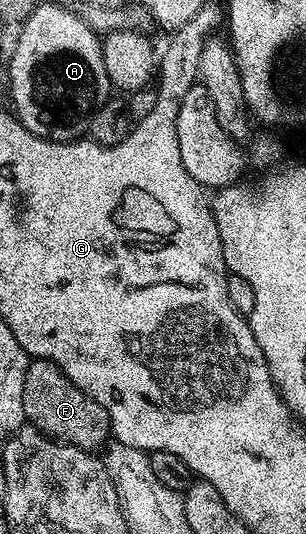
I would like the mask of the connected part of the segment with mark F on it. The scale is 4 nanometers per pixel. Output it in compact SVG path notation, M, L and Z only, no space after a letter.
M44 358L28 361L23 389L23 417L39 433L46 434L64 446L76 446L95 452L112 437L107 410L85 392L81 392L81 388L73 385L63 371Z

